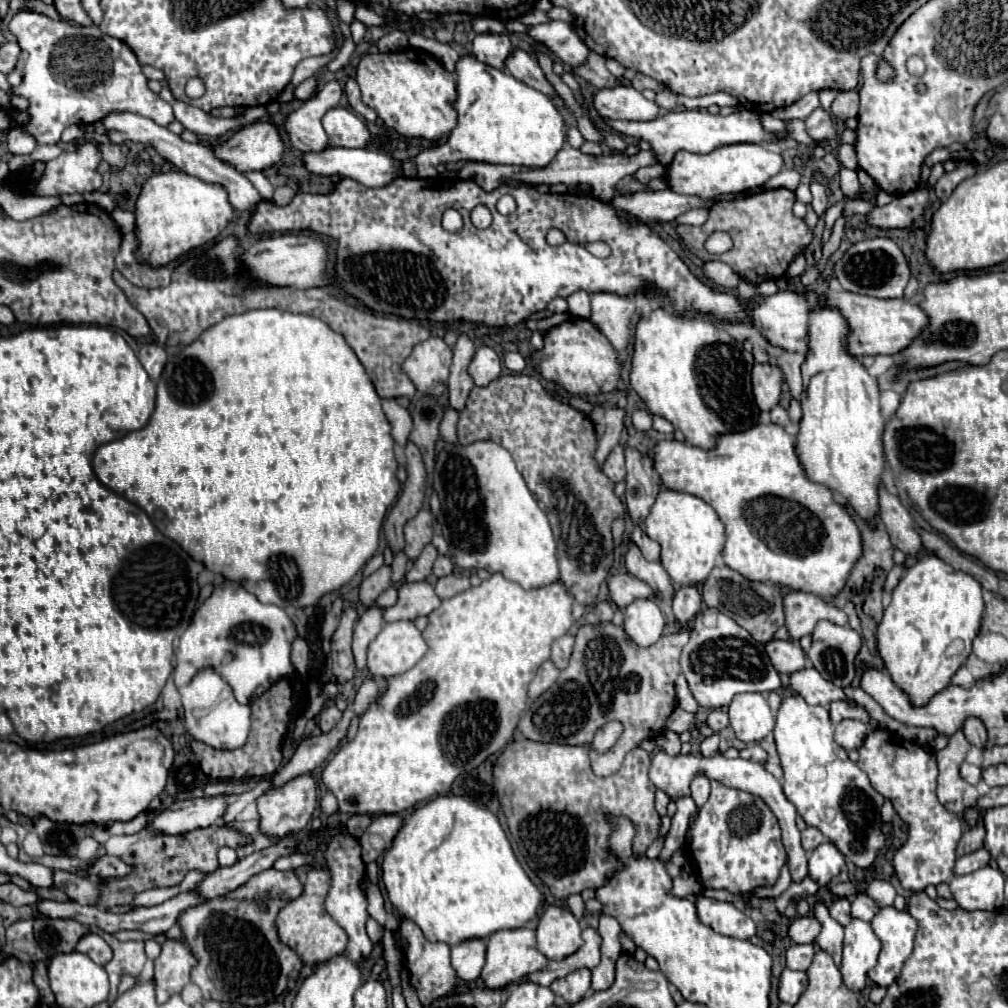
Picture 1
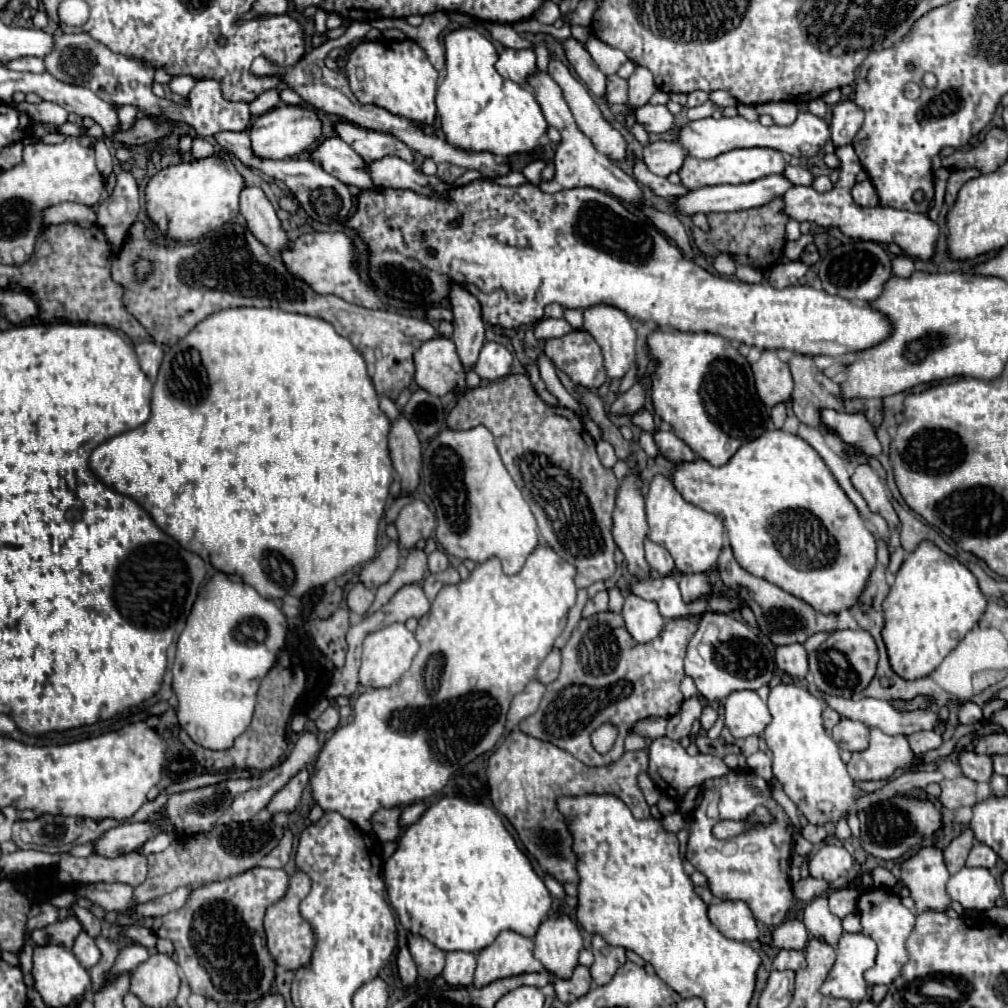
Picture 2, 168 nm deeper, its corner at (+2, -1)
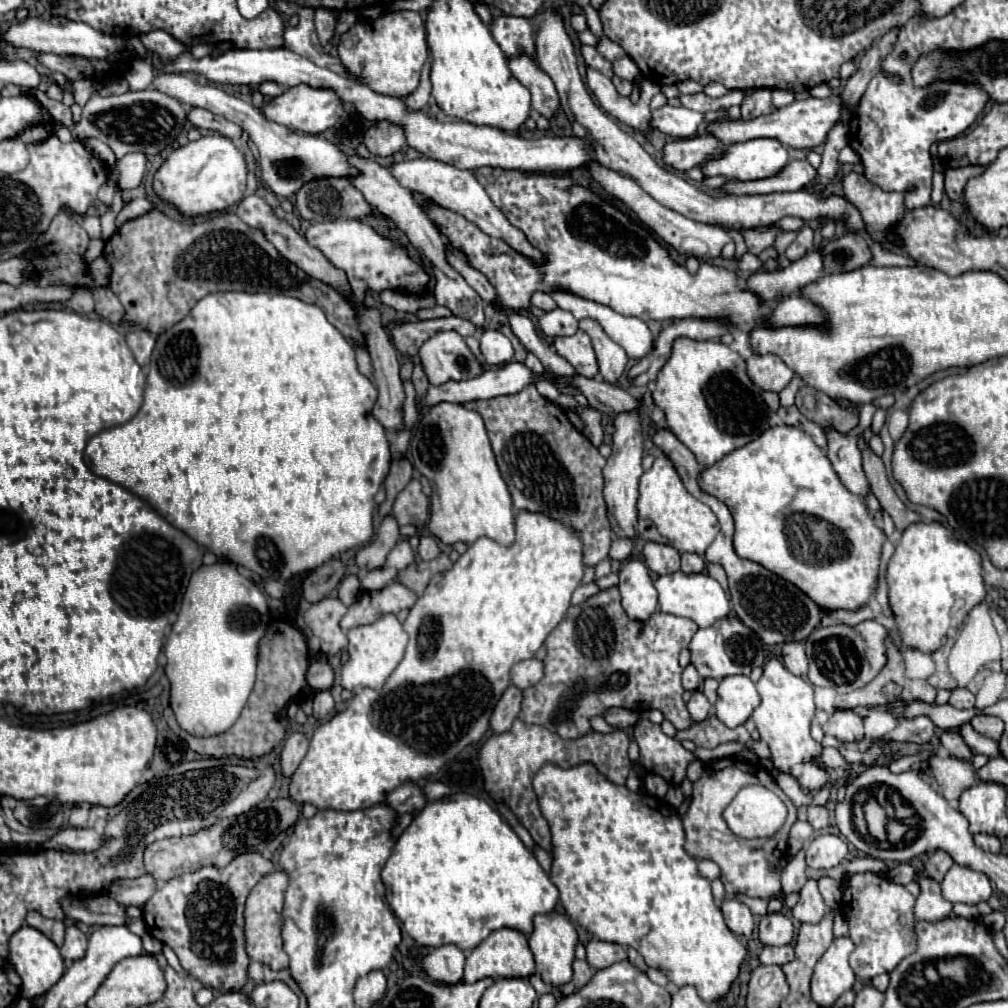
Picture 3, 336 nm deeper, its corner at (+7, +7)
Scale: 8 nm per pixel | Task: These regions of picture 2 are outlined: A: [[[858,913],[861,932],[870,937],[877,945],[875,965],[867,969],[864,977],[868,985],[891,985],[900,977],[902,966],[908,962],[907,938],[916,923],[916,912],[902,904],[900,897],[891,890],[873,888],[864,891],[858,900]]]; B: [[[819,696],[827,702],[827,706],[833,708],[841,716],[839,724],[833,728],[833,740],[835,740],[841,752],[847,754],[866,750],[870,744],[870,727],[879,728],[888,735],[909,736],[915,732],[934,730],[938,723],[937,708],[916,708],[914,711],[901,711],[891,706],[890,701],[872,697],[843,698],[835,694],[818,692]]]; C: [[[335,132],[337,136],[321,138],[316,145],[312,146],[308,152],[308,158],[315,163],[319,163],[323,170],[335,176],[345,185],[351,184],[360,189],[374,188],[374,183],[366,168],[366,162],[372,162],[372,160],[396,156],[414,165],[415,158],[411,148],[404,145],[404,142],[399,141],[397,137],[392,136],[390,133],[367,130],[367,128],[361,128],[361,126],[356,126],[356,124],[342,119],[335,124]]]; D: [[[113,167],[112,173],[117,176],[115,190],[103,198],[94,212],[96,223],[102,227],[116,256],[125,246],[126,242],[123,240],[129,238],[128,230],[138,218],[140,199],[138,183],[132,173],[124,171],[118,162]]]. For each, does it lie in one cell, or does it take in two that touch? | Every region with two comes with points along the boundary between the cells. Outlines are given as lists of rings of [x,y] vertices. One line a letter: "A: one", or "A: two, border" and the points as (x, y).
A: one
B: two, border (841, 717), (858, 720), (869, 727)
C: two, border (336, 136), (340, 137), (366, 161)
D: one

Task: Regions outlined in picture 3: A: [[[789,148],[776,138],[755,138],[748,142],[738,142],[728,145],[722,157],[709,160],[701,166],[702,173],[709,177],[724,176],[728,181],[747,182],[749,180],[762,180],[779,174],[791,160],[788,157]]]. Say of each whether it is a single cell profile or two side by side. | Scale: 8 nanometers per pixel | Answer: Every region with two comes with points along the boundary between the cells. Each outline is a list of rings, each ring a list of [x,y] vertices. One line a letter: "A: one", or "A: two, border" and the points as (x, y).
A: one

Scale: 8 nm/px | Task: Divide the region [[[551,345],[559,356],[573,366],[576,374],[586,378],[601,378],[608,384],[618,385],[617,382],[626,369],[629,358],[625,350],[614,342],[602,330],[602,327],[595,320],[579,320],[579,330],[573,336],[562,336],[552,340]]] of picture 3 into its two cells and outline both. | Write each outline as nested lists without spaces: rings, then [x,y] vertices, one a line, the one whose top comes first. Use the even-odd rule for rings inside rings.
[[[579,320],[579,329],[590,336],[598,361],[599,378],[608,384],[618,385],[617,382],[629,360],[625,350],[617,342],[610,339],[595,320]]]
[[[582,329],[573,336],[562,336],[552,340],[551,345],[559,356],[573,366],[576,374],[586,378],[598,378],[599,366],[590,336]]]

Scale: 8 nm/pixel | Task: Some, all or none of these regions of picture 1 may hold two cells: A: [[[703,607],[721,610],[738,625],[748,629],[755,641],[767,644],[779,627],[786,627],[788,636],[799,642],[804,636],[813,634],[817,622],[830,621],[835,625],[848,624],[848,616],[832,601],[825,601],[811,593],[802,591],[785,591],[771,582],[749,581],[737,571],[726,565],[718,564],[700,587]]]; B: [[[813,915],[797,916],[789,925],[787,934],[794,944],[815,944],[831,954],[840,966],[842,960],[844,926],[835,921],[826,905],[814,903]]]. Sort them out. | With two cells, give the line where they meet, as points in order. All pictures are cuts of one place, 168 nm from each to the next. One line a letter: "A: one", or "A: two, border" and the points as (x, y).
A: two, border (785, 591), (781, 602), (784, 625)
B: two, border (813, 914), (820, 924), (820, 930), (814, 938), (815, 943)

